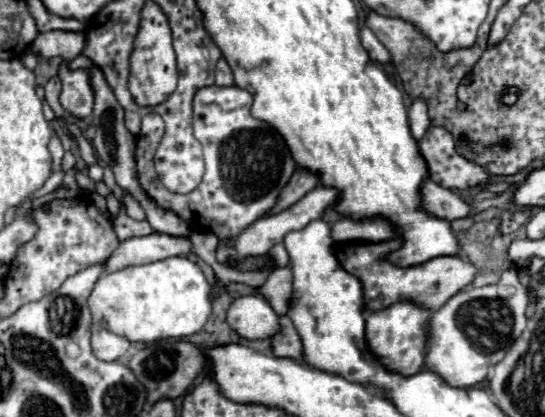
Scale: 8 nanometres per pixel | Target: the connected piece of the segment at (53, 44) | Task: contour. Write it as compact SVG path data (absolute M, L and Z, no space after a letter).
M48 31L40 33L30 51L40 57L62 57L64 61L72 61L84 49L84 35L82 33L68 33L68 31Z

